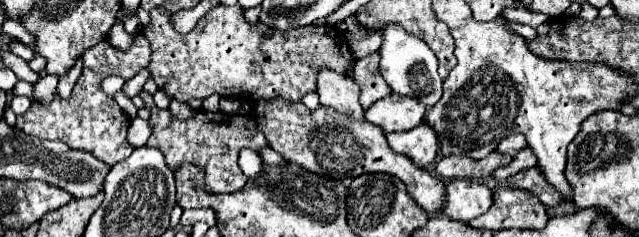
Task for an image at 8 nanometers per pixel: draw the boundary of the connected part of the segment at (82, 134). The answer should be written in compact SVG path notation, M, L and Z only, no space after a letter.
M142 33L134 35L134 43L130 45L128 51L116 49L108 39L100 41L98 45L86 49L86 53L82 55L82 75L78 77L70 99L60 101L58 97L54 97L54 101L48 107L32 105L24 115L18 117L16 121L18 131L26 135L36 135L38 139L62 141L70 148L94 153L96 158L110 167L114 166L132 153L132 147L126 141L126 129L130 119L122 113L118 103L100 89L100 83L108 75L138 73L148 63L150 63L150 49Z

